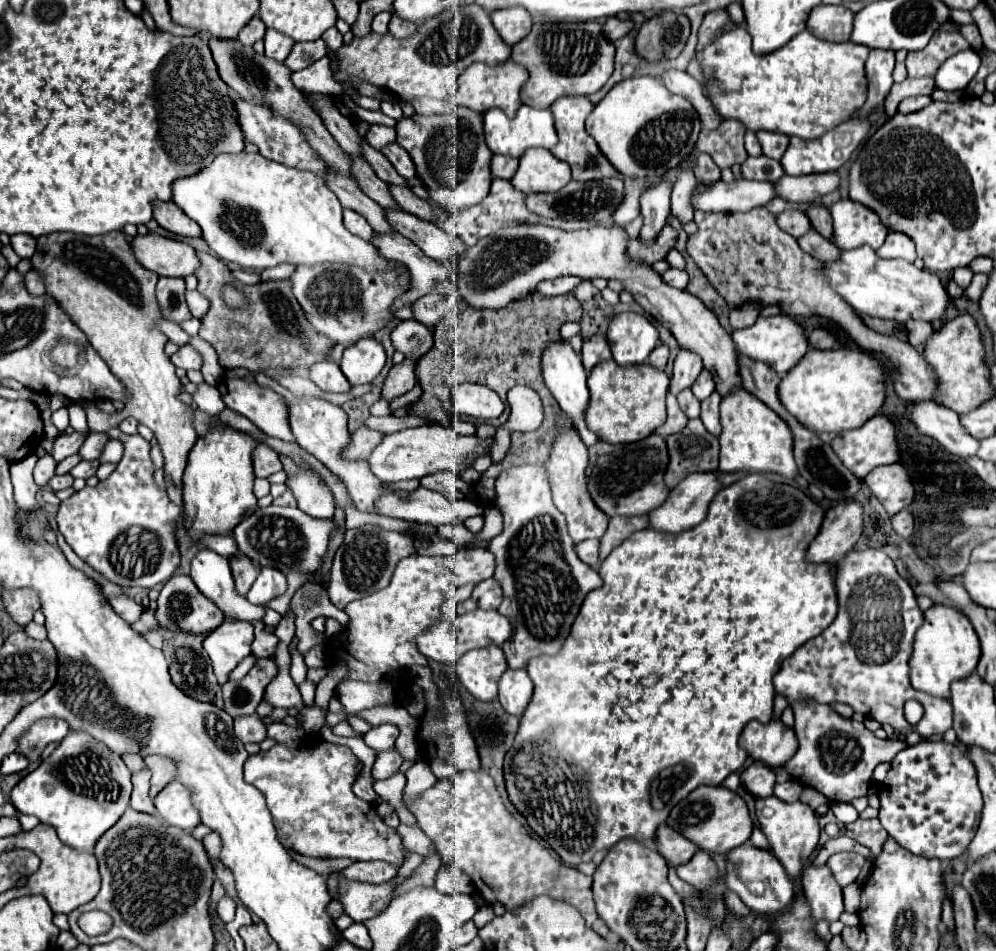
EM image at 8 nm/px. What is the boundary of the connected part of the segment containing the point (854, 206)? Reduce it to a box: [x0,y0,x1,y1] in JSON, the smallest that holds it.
[830,199,888,249]

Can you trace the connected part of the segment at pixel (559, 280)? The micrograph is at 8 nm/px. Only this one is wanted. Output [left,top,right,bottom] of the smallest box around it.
[532,277,580,297]

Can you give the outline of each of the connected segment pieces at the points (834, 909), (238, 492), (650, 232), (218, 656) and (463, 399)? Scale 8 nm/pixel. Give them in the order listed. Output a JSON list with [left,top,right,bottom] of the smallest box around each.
[[802,865,844,923],[184,423,258,539],[638,183,670,245],[204,621,254,685],[452,383,504,421]]

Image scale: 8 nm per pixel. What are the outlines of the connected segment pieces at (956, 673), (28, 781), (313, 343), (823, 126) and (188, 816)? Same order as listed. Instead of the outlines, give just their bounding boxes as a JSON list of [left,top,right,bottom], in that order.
[[910,607,980,701],[12,731,130,851],[196,253,332,373],[696,27,870,139],[154,781,200,831]]

